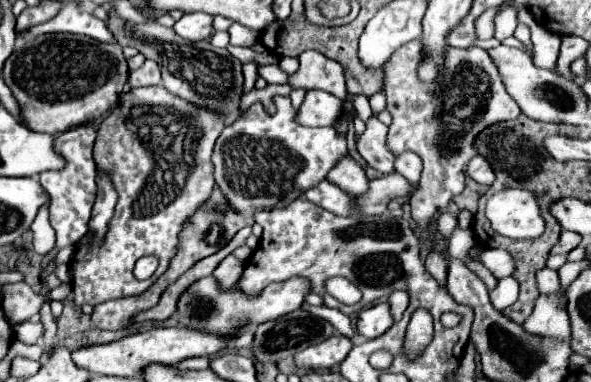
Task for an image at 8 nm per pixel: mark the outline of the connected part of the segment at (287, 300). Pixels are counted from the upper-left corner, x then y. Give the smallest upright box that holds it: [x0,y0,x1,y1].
[177,276,311,334]

